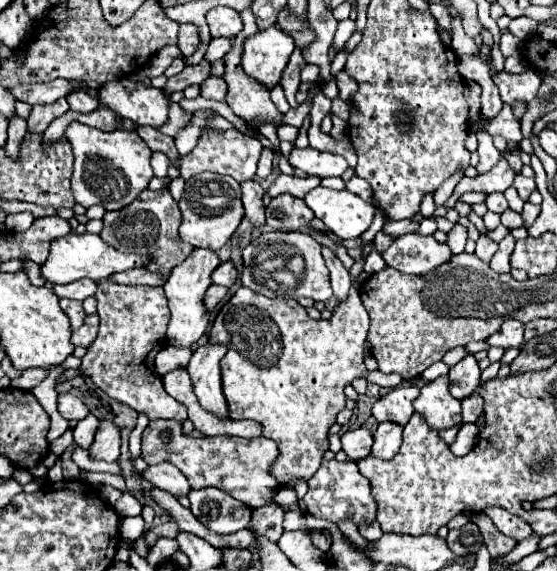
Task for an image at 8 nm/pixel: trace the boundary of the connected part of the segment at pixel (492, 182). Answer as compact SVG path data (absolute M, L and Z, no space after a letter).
M501 156L501 160L487 172L487 174L481 174L481 176L475 176L475 178L467 178L463 176L463 180L457 184L453 194L445 202L444 206L454 208L459 196L463 192L469 192L469 190L477 190L477 192L505 192L511 184L513 184L513 178L515 178L515 170L509 166L509 162Z

